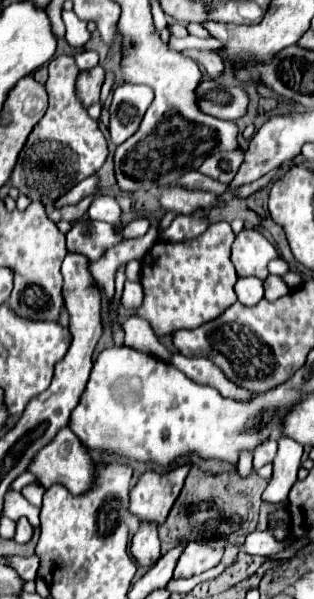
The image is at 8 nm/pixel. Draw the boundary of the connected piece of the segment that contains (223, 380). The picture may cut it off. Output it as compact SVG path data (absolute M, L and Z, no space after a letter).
M174 354L172 356L172 364L184 372L188 378L192 378L198 384L208 384L212 388L216 388L220 394L224 394L226 398L236 398L238 402L242 402L240 398L256 398L256 394L252 394L250 390L242 390L240 386L236 386L234 382L230 382L224 372L210 362L208 358L186 358L182 354Z

